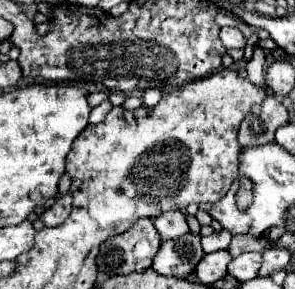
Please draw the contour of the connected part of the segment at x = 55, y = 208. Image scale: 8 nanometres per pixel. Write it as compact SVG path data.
M64 194L60 196L48 210L42 212L42 222L44 226L60 226L72 212L72 194Z

